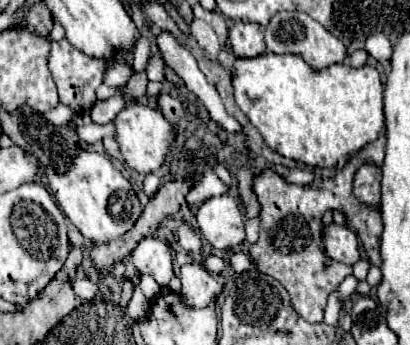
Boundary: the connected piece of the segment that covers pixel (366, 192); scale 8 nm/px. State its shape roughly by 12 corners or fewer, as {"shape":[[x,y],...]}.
{"shape":[[359,166],[353,194],[379,208],[381,168]]}

